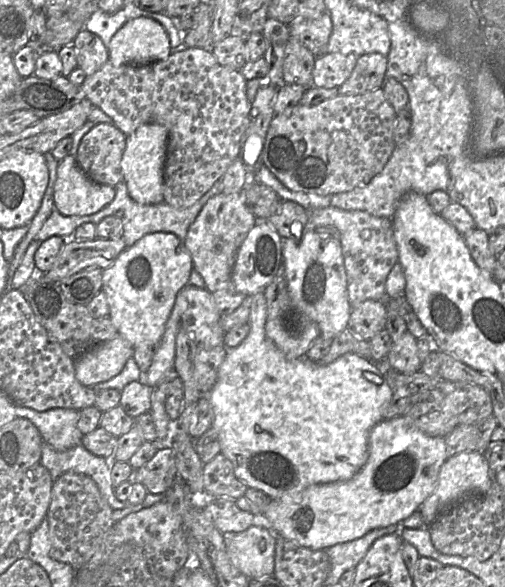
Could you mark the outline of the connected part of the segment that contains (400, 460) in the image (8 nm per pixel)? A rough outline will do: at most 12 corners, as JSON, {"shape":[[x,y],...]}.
{"shape":[[376,424],[349,480],[271,500],[263,524],[312,550],[419,511],[444,437]]}

